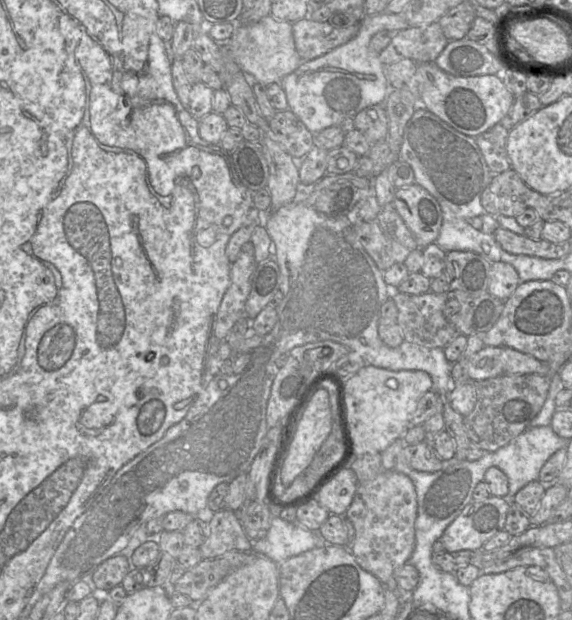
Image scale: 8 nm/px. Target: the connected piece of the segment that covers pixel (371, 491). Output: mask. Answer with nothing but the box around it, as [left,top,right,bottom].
[344,471,417,604]

